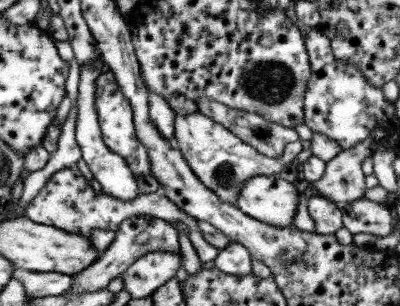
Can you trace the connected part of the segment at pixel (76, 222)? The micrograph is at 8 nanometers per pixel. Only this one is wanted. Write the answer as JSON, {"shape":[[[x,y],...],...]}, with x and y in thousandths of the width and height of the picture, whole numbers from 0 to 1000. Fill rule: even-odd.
{"shape":[[[188,539],[173,549],[155,549],[128,569],[118,595],[103,611],[103,621],[60,673],[55,690],[58,709],[83,722],[88,732],[123,735],[150,745],[158,758],[200,765],[215,784],[228,781],[228,752],[233,745],[285,755],[293,752],[308,719],[343,703],[365,703],[423,729],[458,725],[473,748],[470,781],[498,853],[530,853],[545,824],[540,810],[505,781],[493,745],[498,722],[463,703],[410,637],[378,627],[343,637],[343,647],[333,654],[310,657],[285,650],[255,621],[238,634],[225,611],[225,598],[208,582]]]}

